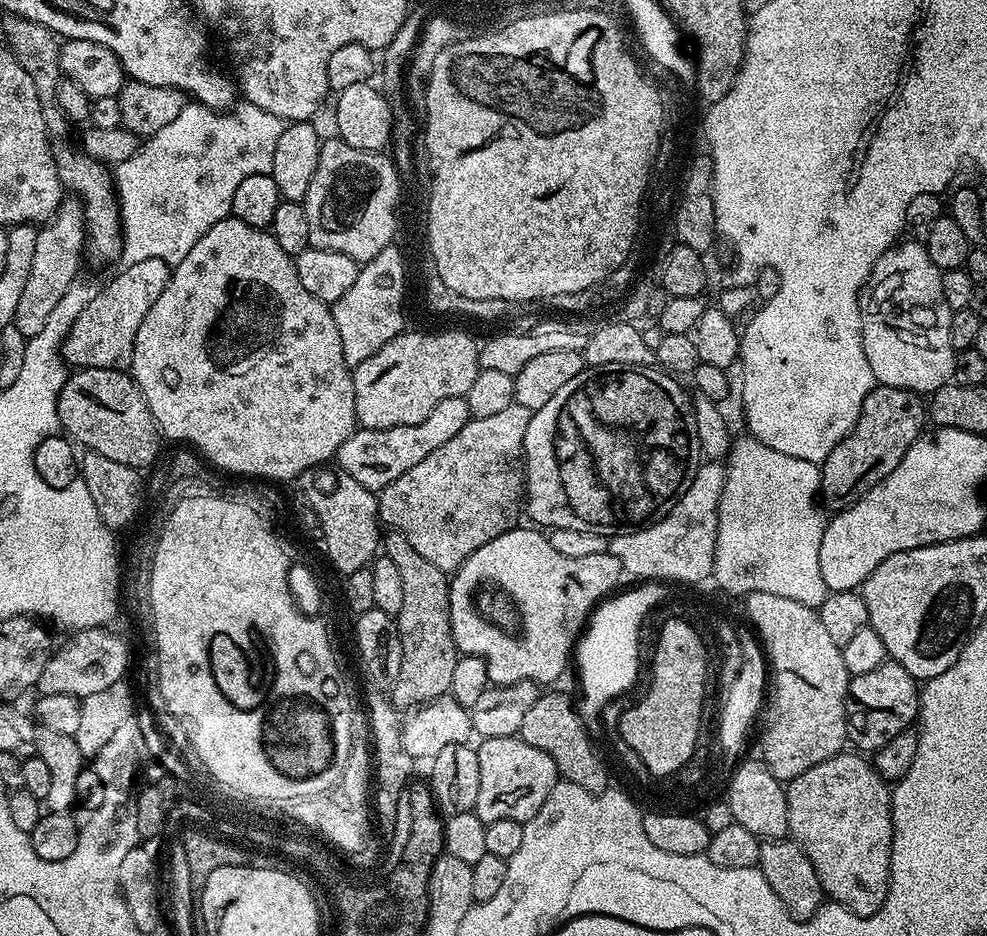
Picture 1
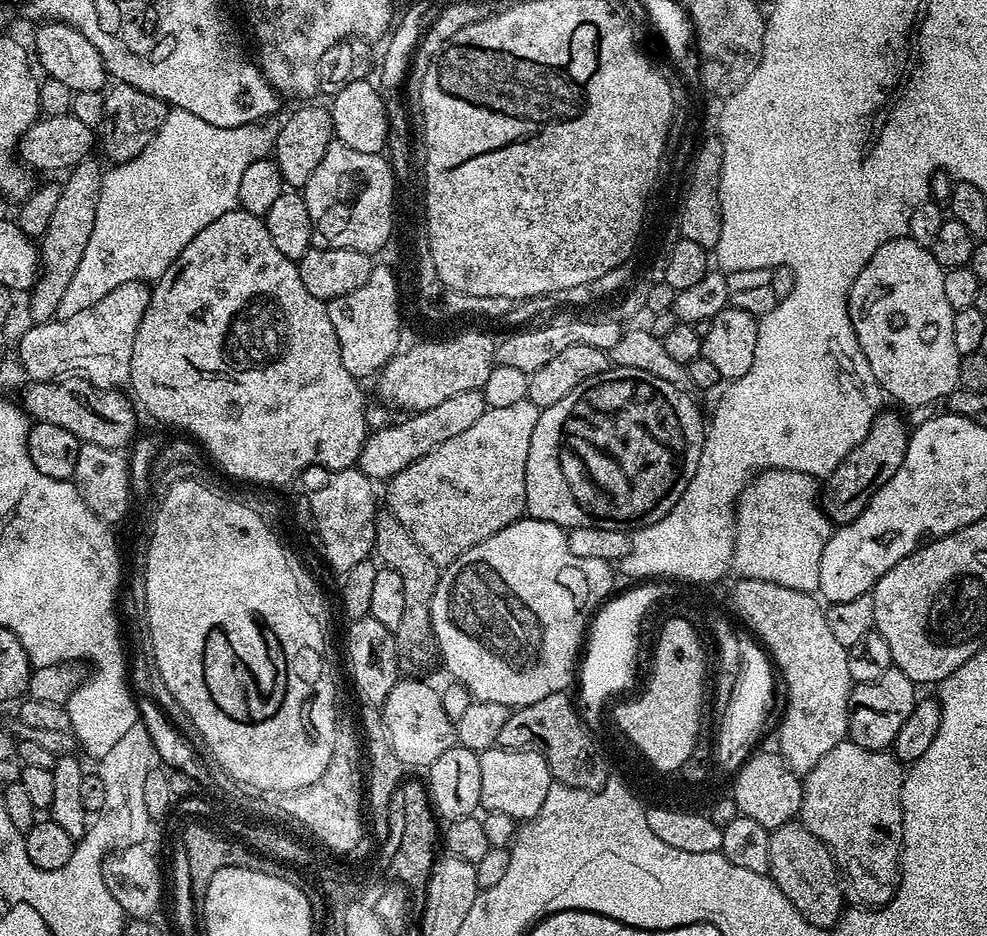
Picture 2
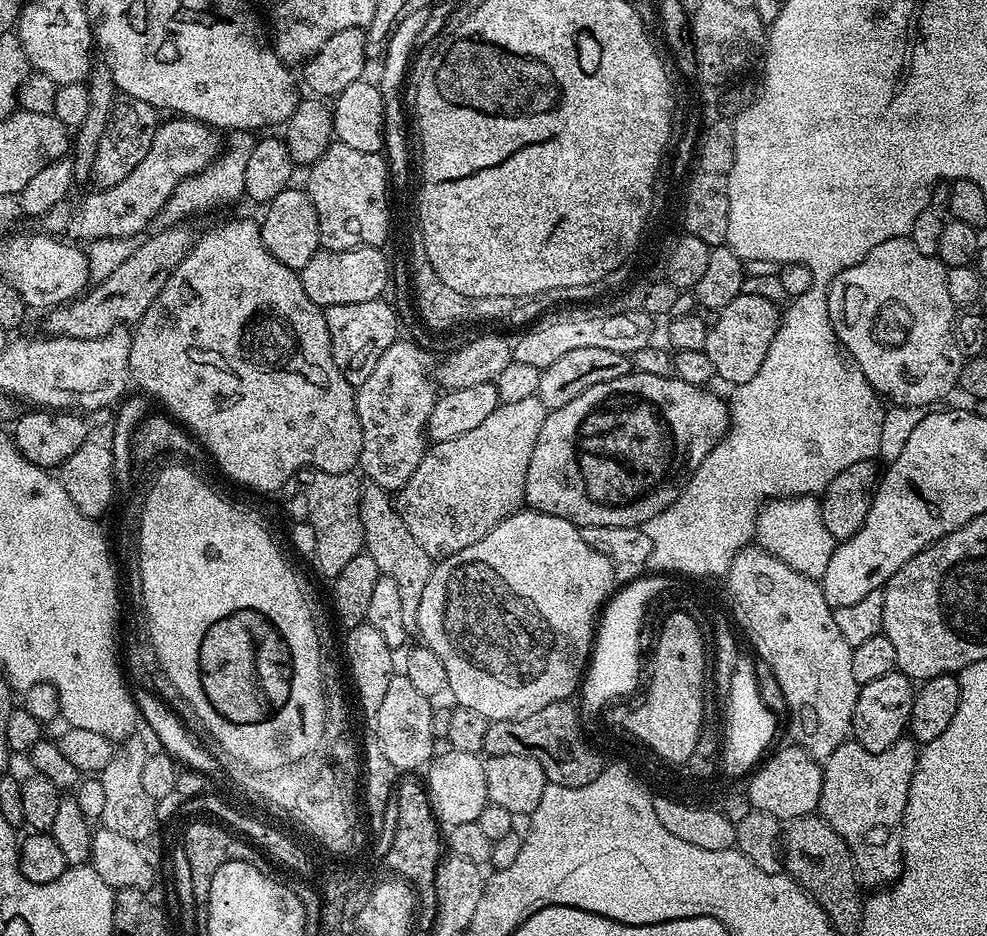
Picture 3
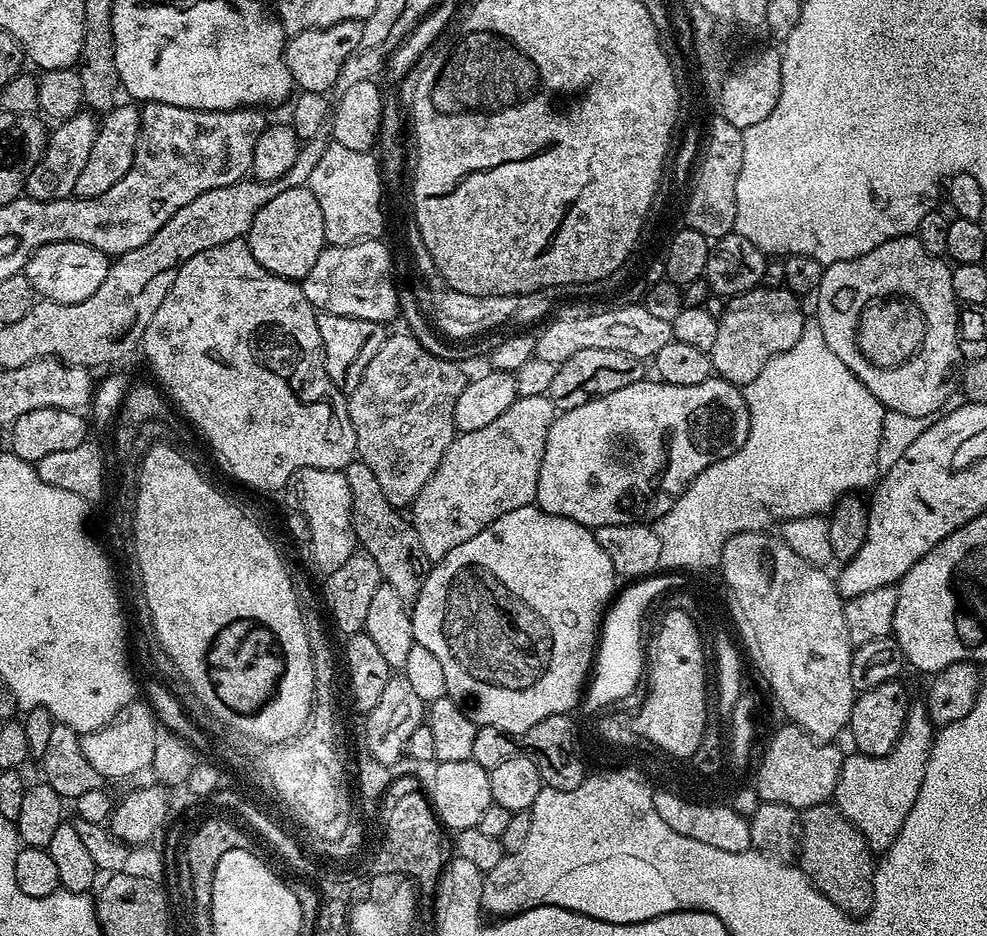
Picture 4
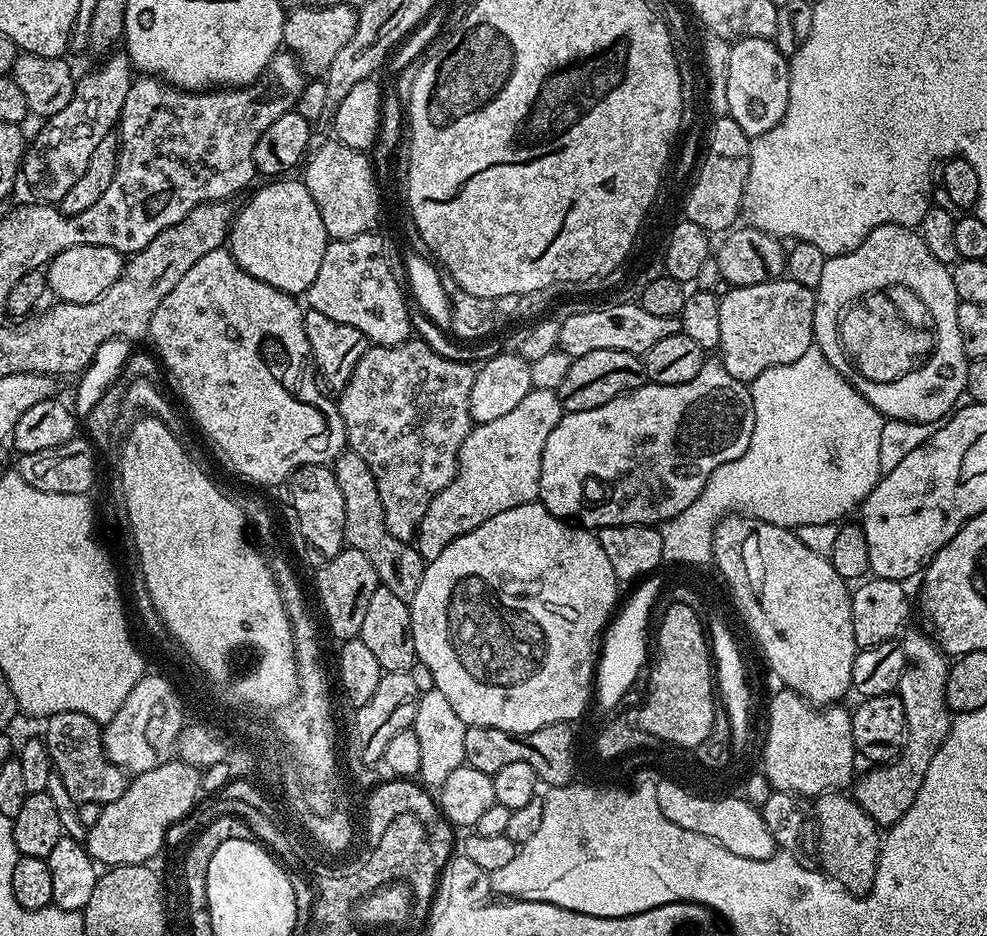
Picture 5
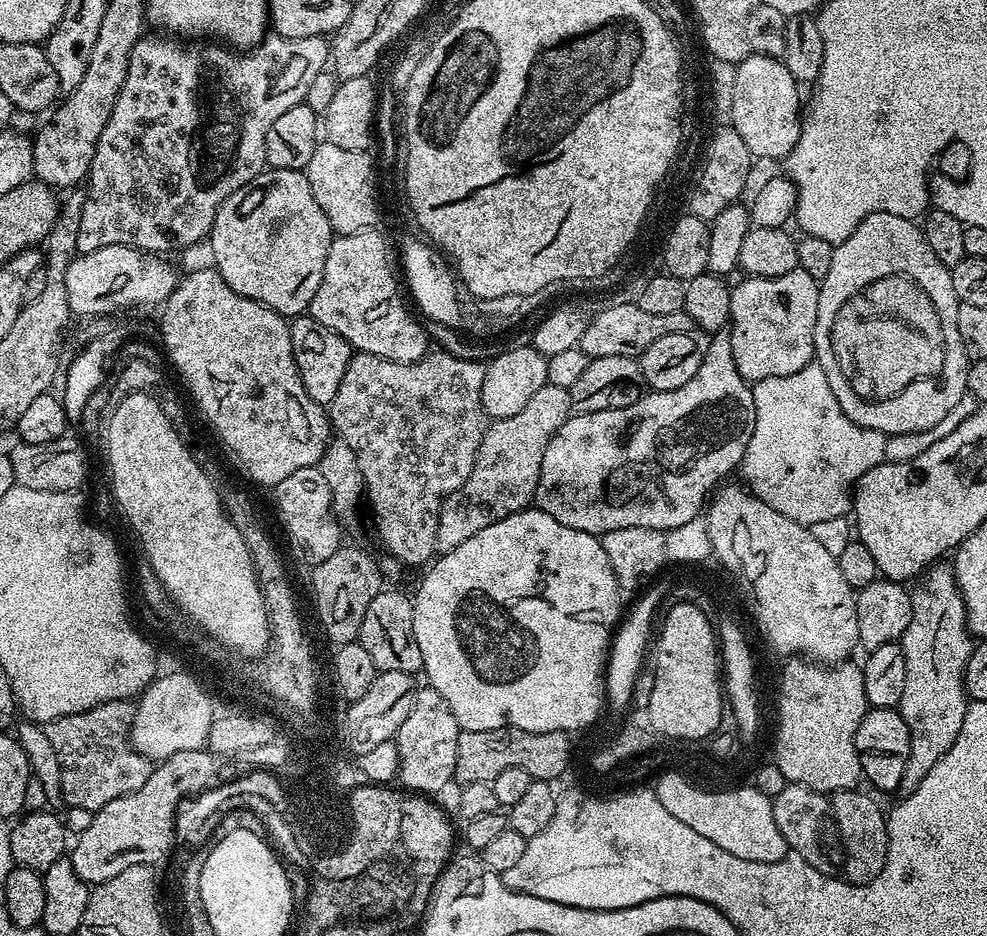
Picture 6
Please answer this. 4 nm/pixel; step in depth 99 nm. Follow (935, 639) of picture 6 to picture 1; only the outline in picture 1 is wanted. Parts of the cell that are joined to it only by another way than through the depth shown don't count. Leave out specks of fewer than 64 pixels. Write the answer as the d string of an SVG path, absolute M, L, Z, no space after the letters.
M845 750L787 781L786 802L791 839L810 858L825 897L855 916L873 916L888 897L892 853L889 781L876 773L871 759Z

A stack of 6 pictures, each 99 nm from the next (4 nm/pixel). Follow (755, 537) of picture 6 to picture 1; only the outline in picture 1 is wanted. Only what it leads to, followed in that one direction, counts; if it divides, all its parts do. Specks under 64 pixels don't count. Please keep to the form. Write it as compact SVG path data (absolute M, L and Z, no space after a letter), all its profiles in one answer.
M772 594L769 598L754 598L752 616L754 622L760 624L764 654L770 669L770 691L766 696L768 725L760 736L759 755L781 782L787 782L810 770L810 766L818 766L818 762L826 762L826 758L845 751L849 743L850 677L846 670L846 662L842 662L840 648L834 646L834 642L823 628L817 609L802 606L802 602L794 602L794 598L781 598L778 594Z

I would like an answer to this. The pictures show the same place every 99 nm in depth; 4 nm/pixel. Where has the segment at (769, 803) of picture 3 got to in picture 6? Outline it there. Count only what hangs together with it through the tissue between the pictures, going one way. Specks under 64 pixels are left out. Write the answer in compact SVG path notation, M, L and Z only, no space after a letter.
M792 658L780 672L778 684L784 688L784 708L776 723L776 756L774 763L789 784L801 784L816 792L831 794L856 788L862 780L860 755L854 746L858 722L868 713L868 699L864 689L864 669L859 663L837 662L822 664L808 658Z

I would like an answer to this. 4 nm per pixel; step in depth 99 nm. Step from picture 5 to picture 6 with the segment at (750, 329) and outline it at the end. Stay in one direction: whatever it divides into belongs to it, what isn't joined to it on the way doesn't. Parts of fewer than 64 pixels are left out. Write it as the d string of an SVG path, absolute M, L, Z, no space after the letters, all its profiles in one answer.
M798 266L785 276L748 276L731 289L730 346L734 349L734 366L744 380L798 374L813 363L820 293L817 280Z

